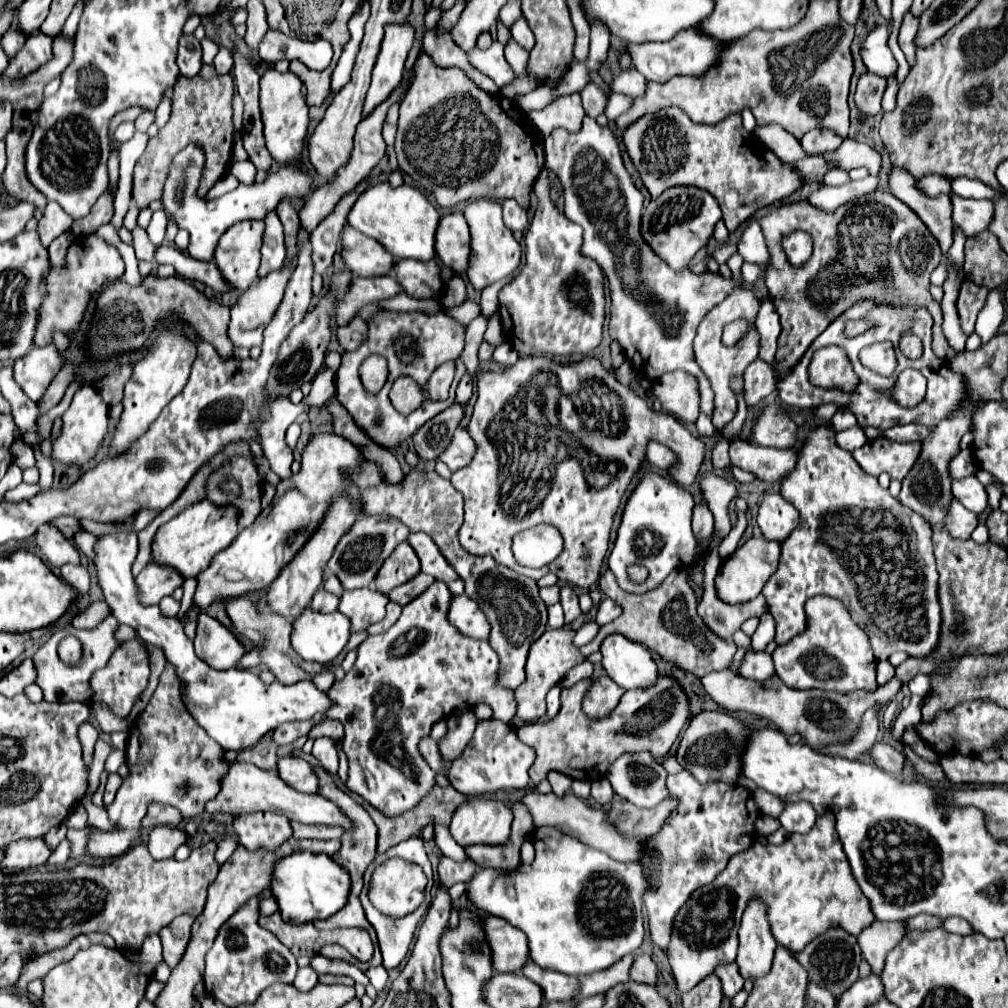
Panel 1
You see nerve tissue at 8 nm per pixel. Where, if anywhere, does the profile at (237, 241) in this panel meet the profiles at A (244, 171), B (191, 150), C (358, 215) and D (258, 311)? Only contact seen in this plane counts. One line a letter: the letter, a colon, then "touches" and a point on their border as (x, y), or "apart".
A: apart
B: touches (228, 228)
C: apart
D: touches (248, 287)

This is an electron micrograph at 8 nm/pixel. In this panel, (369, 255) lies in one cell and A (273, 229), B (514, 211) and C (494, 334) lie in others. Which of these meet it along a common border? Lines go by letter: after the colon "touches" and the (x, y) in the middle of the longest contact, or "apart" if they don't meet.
A: apart
B: apart
C: apart

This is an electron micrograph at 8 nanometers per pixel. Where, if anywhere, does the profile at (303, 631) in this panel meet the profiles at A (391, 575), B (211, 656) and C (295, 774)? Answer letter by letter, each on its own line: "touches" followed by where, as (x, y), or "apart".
A: apart
B: apart
C: apart

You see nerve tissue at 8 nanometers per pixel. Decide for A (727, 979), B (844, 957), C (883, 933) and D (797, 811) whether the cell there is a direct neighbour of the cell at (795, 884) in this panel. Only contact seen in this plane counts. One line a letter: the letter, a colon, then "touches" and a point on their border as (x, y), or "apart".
A: touches (723, 964)
B: touches (825, 932)
C: touches (865, 928)
D: touches (812, 827)

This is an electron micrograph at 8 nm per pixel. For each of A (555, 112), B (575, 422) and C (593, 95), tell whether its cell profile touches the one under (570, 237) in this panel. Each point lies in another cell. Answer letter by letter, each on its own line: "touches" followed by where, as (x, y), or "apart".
A: apart
B: touches (534, 355)
C: apart

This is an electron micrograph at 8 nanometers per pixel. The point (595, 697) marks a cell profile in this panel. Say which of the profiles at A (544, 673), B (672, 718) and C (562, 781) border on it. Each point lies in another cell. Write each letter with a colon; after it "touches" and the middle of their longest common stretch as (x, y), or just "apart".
A: apart
B: touches (606, 713)
C: apart

